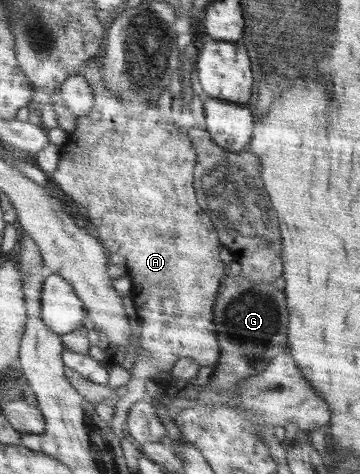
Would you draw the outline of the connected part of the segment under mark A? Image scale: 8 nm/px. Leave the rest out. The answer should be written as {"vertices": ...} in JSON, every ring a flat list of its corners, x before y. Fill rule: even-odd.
{"vertices":[[102,54,88,59,80,67,79,74,88,81,93,92,93,107,90,112,76,117,75,129,68,134,65,145,60,147,60,162,49,177,74,202,87,208,89,213,86,216,90,224,94,224,95,234,108,254,120,254,127,260,126,275,132,281,129,295,136,307,142,329,140,357,134,364,129,384,114,406,115,416,109,424,112,433,120,440,126,434,123,424,130,408,137,402,148,399,145,382,170,373,180,359,196,360,200,367,215,366,218,363,220,348,212,320,212,308,220,280,226,277,226,265,218,254,223,245,219,241,217,230,196,204,197,196,194,196,192,188,193,170,197,163,196,150,186,130,180,129,181,124,176,124,172,115,164,116,160,113,157,104,150,104,139,113,127,113,123,109,121,98,107,87,103,79,101,59],[122,208,134,210,136,216,130,218,126,216,126,212,116,212]]}

